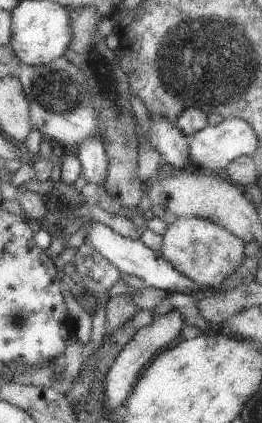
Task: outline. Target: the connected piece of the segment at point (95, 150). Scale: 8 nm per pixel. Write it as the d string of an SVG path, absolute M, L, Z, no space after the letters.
M98 135L86 139L82 145L74 149L78 161L82 166L81 182L94 183L100 187L100 196L104 194L104 183L108 175L108 157L102 140Z

